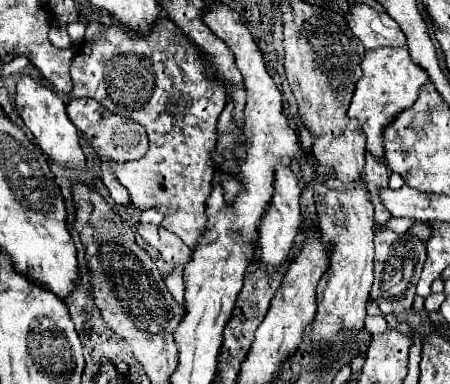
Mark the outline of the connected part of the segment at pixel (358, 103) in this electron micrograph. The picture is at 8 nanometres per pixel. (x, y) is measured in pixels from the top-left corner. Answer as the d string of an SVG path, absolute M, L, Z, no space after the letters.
M407 46L369 50L361 62L361 70L363 70L363 76L357 82L357 88L349 106L349 116L359 120L367 136L365 150L373 154L377 160L381 160L383 130L397 118L397 114L401 114L401 110L407 110L415 104L415 100L419 98L419 88L427 82L427 78L425 78L425 72L411 62Z

